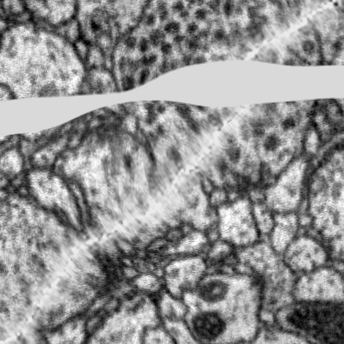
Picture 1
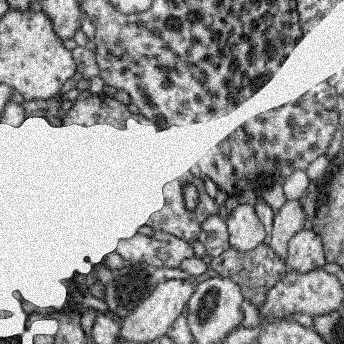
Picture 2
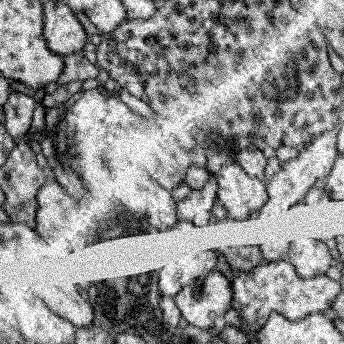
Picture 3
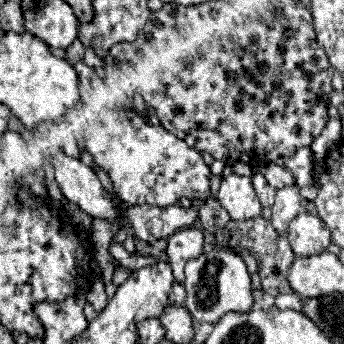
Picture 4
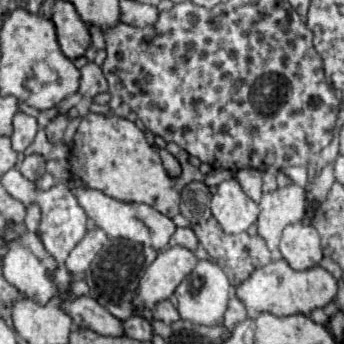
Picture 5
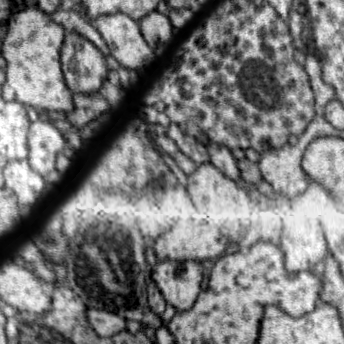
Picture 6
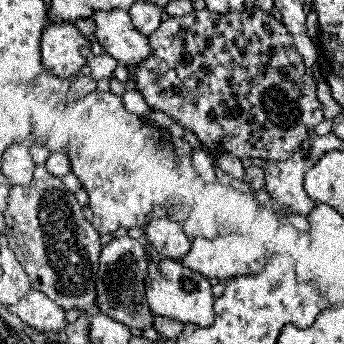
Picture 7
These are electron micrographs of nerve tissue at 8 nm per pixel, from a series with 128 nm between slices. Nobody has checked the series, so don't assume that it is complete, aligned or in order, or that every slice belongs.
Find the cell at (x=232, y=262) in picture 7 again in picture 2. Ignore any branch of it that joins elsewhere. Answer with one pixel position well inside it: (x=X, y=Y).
(x=169, y=301)

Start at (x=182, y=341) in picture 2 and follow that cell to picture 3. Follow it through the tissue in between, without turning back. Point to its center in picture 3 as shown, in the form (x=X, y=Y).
(x=171, y=313)

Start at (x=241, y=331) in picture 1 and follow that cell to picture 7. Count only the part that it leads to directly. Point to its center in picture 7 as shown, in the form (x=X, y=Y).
(x=172, y=291)

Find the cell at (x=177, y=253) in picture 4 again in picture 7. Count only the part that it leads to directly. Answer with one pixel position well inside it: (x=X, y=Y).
(x=201, y=223)

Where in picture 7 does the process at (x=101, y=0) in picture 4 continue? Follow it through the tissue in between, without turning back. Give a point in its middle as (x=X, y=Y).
(x=146, y=18)

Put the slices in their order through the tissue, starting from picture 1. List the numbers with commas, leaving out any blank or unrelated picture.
1, 4, 2, 5, 3, 6, 7

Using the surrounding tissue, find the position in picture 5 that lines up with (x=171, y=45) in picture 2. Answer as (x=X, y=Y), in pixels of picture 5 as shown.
(x=177, y=54)

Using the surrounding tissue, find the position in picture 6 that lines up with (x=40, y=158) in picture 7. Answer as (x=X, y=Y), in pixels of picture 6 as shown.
(x=48, y=177)

